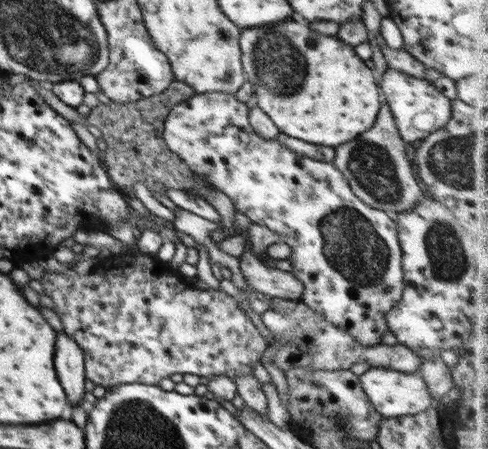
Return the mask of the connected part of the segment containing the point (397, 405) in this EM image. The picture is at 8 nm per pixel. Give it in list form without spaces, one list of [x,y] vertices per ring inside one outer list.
[[[370,367],[359,376],[359,379],[366,396],[383,417],[396,418],[414,415],[424,412],[434,405],[433,396],[428,390],[424,377],[417,372],[408,374],[386,367]]]

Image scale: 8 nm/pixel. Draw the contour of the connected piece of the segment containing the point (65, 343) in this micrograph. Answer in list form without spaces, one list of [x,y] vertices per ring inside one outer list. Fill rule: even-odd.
[[[64,331],[56,336],[56,372],[60,384],[70,400],[70,404],[81,404],[84,401],[85,389],[85,356],[80,345]]]

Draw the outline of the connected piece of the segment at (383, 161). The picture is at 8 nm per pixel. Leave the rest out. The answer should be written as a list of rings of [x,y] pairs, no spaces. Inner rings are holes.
[[[382,102],[380,114],[376,124],[358,138],[335,148],[334,168],[340,170],[342,175],[354,192],[364,204],[396,214],[410,211],[422,201],[422,196],[427,192],[421,187],[415,171],[415,165],[409,155],[409,148],[400,136],[395,125],[392,111]]]

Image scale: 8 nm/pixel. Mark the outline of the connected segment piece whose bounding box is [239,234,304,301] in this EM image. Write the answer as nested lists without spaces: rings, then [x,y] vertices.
[[[245,234],[244,252],[239,259],[240,268],[245,280],[252,290],[262,292],[269,298],[284,298],[285,300],[300,300],[304,287],[290,271],[282,271],[276,267],[268,267],[252,253],[252,242]]]

